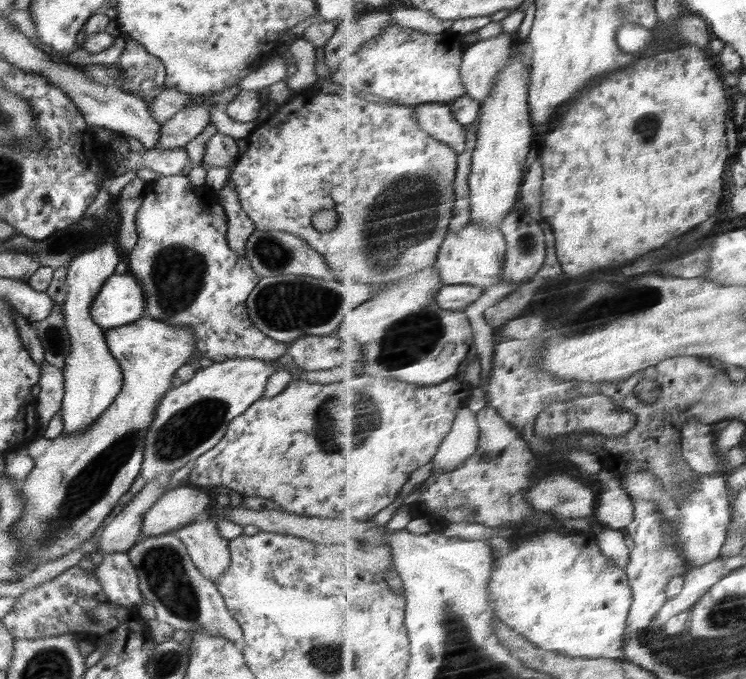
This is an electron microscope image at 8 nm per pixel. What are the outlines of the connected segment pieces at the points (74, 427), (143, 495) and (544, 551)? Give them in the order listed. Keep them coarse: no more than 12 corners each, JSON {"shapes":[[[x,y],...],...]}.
{"shapes":[[[99,211],[102,244],[64,285],[64,436],[94,424],[124,384],[90,306],[122,260],[121,219]],[[148,481],[112,518],[97,544],[103,553],[126,553],[141,539],[148,508],[167,481]],[[593,532],[495,557],[496,615],[540,648],[623,660],[629,572]]]}

